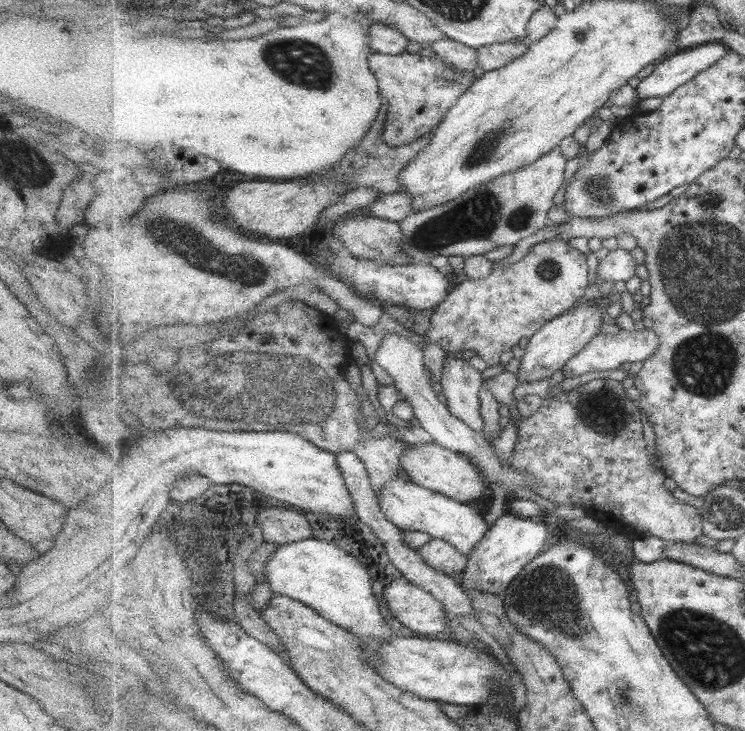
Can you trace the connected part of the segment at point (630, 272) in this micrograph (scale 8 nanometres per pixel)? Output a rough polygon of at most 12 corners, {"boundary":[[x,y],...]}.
{"boundary":[[618,248],[597,266],[601,281],[627,282],[635,276],[637,260]]}

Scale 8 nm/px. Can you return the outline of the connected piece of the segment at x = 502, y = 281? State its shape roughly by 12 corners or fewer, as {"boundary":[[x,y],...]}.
{"boundary":[[537,243],[463,281],[427,338],[487,366],[575,306],[587,256]]}

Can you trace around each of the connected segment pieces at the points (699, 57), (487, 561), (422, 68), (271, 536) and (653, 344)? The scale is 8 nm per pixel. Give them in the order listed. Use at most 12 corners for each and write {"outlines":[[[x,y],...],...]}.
{"outlines":[[[721,42],[678,52],[640,81],[638,97],[673,94],[727,55]],[[503,515],[469,554],[463,588],[502,594],[554,533]],[[434,54],[368,58],[387,99],[381,138],[437,128],[477,77]],[[279,504],[262,510],[263,541],[287,545],[312,538],[311,524]],[[647,328],[595,337],[564,378],[644,363],[659,346]]]}

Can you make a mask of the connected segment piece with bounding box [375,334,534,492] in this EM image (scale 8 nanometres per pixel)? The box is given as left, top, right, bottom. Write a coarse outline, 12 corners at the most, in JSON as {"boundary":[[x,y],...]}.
{"boundary":[[386,334],[375,361],[434,442],[510,492],[534,478],[502,462],[483,432],[441,404],[423,347]]}

